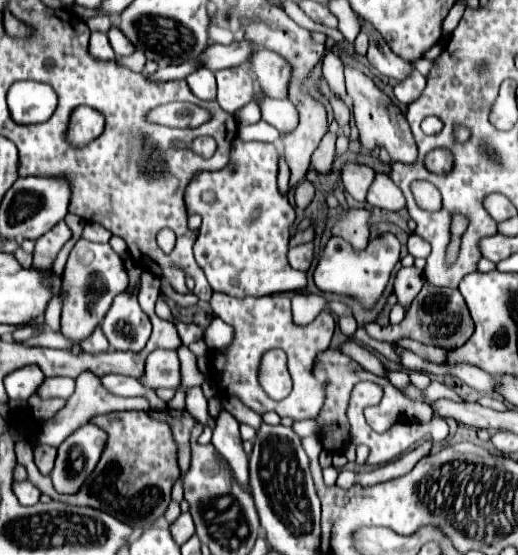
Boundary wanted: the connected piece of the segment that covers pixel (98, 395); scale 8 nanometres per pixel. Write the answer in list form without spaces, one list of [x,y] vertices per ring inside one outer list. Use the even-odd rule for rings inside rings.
[[[83,372],[75,382],[77,382],[77,386],[75,386],[73,396],[67,400],[67,406],[65,406],[63,410],[59,410],[49,422],[41,424],[39,436],[37,436],[37,430],[31,434],[31,438],[27,440],[31,448],[35,448],[35,446],[39,446],[39,444],[59,446],[69,434],[73,434],[77,428],[81,428],[83,424],[87,424],[89,418],[95,416],[95,414],[109,414],[109,412],[115,412],[115,410],[149,410],[147,398],[141,398],[141,396],[139,396],[139,398],[113,396],[113,394],[109,394],[109,392],[101,386],[99,378],[97,378],[95,374],[91,374],[91,372]]]

